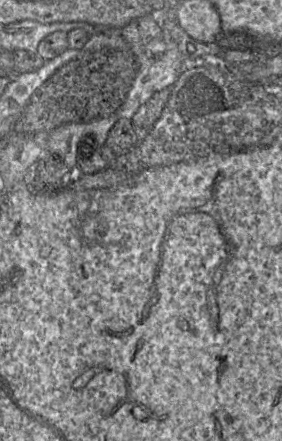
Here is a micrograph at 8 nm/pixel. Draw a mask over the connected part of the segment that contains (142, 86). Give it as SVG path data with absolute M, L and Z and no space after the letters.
M164 33L167 49L158 59L137 55L140 71L125 103L117 110L112 125L121 118L131 119L156 92L171 88L185 70L185 59L169 33Z

